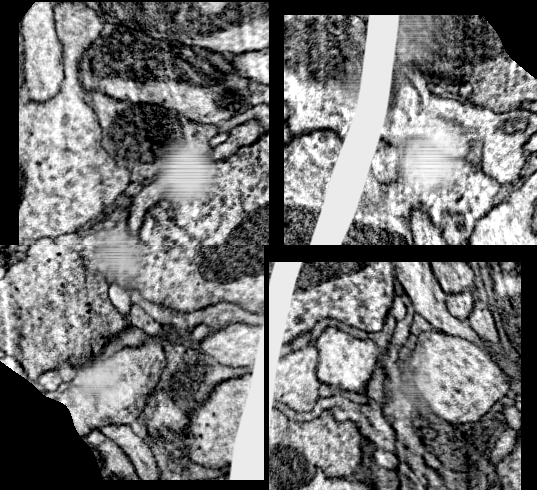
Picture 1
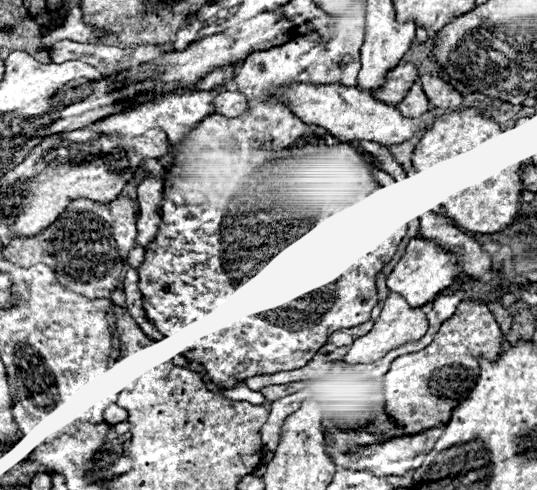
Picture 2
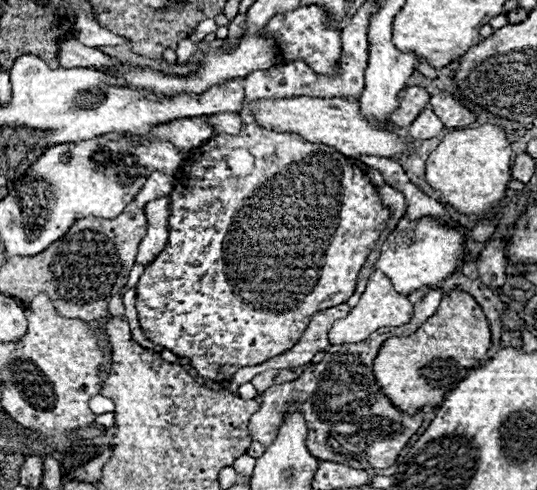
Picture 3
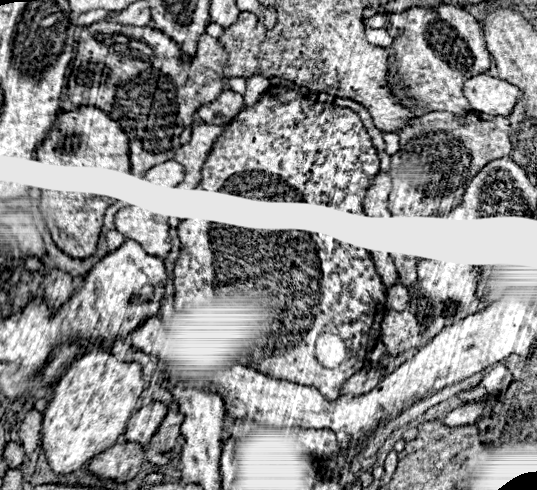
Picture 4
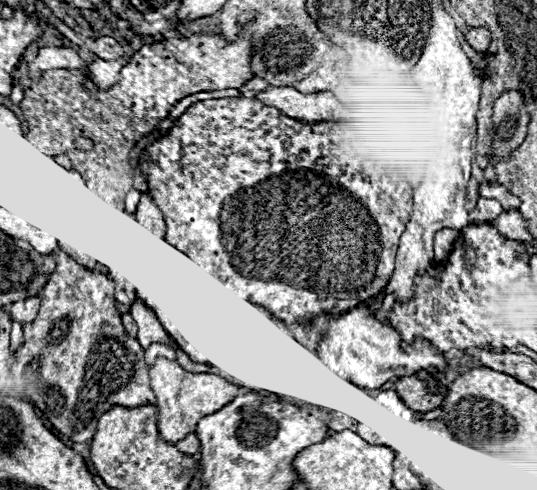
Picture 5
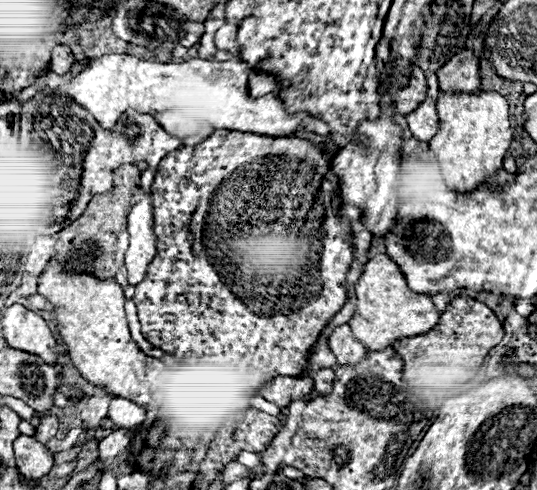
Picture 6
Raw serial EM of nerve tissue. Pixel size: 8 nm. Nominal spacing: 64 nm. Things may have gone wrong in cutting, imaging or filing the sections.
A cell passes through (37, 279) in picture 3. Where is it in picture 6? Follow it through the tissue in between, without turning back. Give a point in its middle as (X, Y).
(98, 240)

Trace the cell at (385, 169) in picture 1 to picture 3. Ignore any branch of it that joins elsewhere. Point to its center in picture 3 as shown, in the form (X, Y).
(225, 124)

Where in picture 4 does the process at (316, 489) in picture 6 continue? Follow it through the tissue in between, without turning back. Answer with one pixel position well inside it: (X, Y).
(139, 14)

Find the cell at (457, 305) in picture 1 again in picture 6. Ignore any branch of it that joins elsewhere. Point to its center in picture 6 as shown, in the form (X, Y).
(424, 123)

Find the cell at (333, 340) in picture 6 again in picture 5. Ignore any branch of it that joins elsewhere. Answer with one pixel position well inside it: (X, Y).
(154, 351)

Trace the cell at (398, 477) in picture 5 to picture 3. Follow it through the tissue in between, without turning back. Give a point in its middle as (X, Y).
(454, 115)

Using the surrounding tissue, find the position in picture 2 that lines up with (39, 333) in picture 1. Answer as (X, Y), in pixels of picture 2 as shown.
(207, 484)

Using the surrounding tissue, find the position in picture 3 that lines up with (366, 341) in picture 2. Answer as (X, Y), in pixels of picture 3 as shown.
(347, 322)

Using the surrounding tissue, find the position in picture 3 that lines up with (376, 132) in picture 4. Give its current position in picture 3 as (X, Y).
(128, 311)

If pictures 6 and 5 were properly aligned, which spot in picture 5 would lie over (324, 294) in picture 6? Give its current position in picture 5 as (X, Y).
(240, 280)

